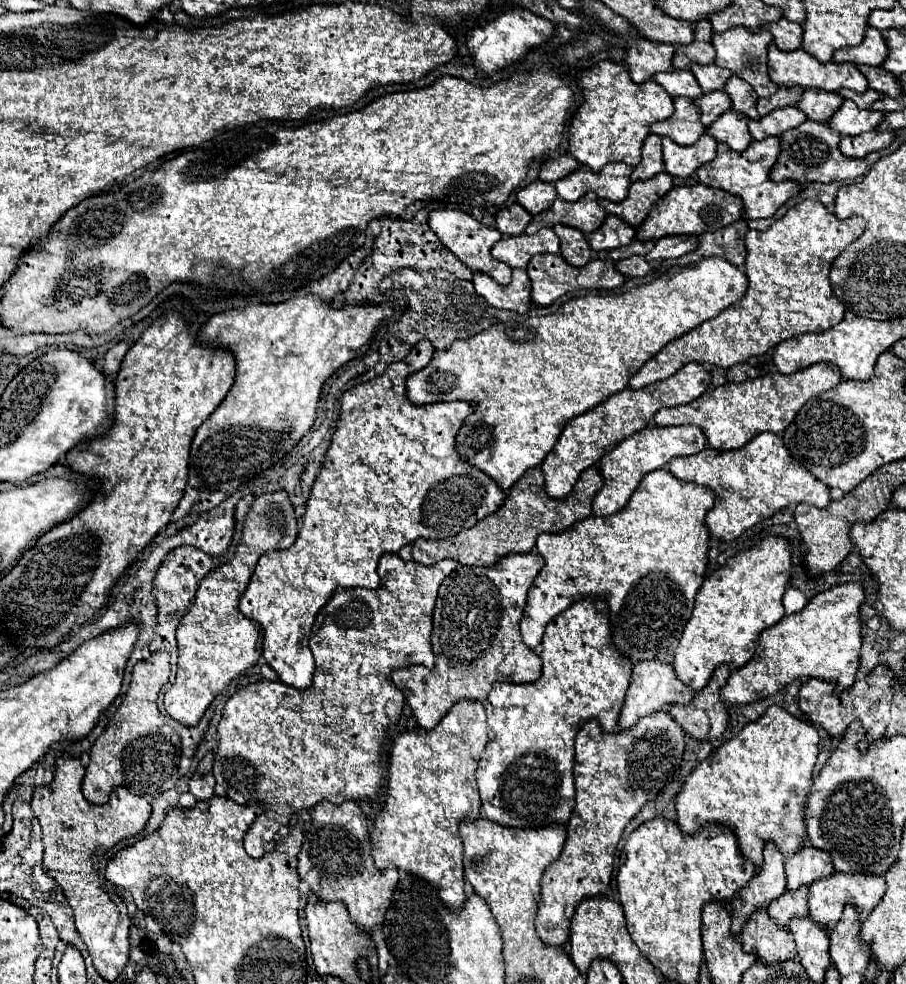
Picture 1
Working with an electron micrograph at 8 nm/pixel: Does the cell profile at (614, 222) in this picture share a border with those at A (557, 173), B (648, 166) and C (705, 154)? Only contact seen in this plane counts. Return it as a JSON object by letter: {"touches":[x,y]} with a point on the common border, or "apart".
{"A":"apart","B":"apart","C":"apart"}

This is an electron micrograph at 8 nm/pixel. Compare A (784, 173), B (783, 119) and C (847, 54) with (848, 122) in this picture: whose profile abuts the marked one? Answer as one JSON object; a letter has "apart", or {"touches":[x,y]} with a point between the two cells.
{"A":{"touches":[832,129]},"B":"apart","C":"apart"}

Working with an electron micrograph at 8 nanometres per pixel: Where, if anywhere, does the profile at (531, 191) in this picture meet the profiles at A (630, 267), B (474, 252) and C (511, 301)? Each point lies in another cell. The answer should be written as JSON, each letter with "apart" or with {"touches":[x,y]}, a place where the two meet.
{"A":"apart","B":"apart","C":"apart"}

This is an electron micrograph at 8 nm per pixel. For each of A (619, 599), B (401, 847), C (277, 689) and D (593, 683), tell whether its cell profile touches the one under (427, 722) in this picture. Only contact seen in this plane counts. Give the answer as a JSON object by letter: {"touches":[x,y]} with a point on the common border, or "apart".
{"A":{"touches":[526,603]},"B":{"touches":[448,710]},"C":{"touches":[431,643]},"D":{"touches":[517,682]}}

